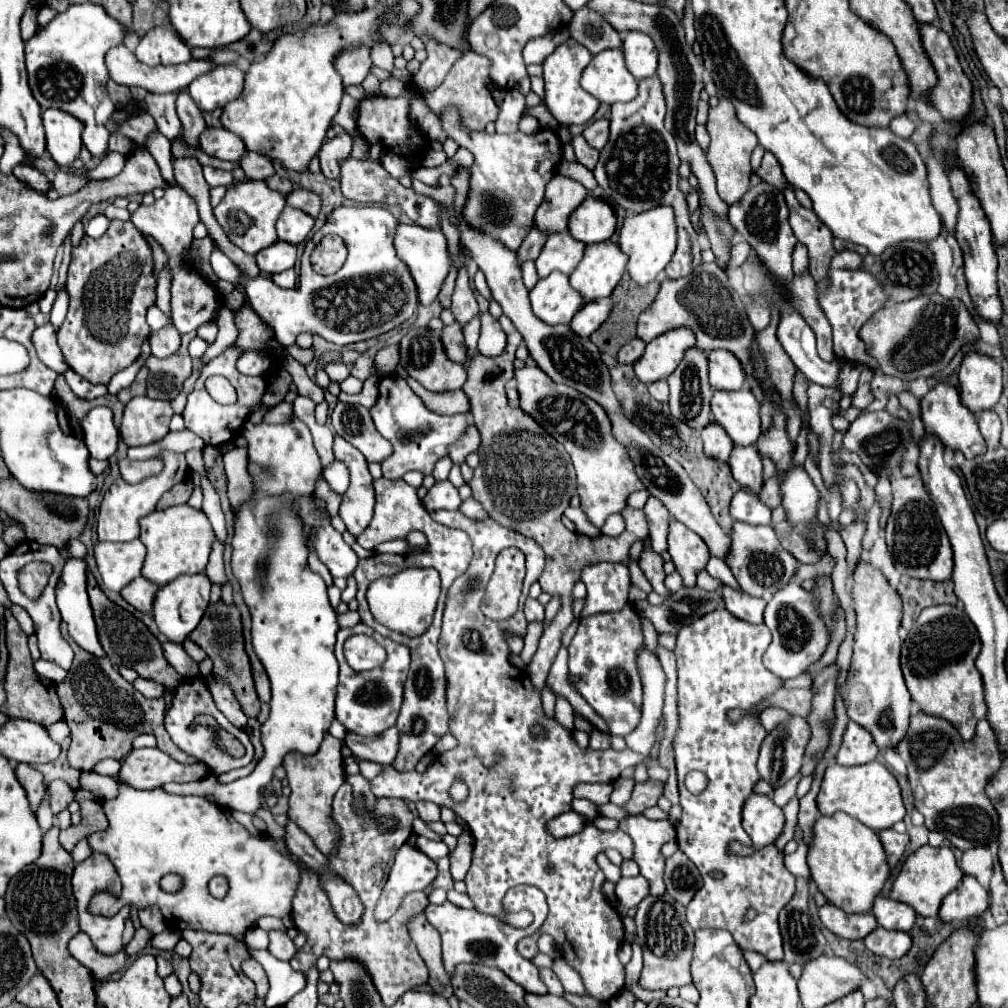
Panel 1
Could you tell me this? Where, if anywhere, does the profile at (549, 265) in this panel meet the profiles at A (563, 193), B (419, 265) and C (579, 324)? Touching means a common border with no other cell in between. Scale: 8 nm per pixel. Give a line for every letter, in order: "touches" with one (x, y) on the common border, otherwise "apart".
A: touches (558, 231)
B: apart
C: apart

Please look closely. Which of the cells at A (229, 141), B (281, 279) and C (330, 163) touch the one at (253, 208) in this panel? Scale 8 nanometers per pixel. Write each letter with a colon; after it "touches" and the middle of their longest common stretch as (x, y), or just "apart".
A: apart
B: apart
C: apart

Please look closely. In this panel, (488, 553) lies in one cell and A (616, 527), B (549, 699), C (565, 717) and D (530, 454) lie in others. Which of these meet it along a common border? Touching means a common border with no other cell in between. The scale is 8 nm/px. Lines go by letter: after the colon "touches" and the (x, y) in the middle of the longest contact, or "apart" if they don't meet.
A: apart
B: touches (543, 708)
C: touches (563, 725)
D: touches (527, 536)

